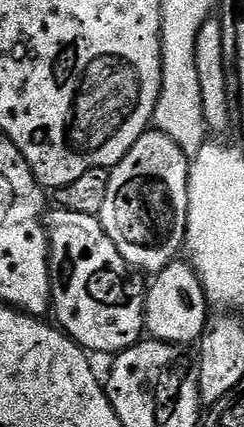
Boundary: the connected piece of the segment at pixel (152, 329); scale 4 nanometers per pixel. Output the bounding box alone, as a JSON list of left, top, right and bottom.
[145,260,208,344]

